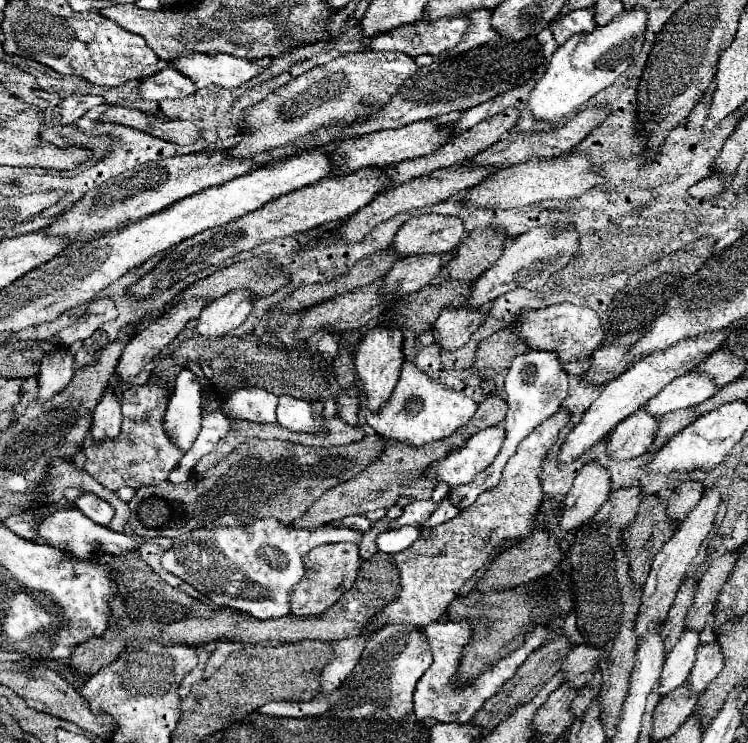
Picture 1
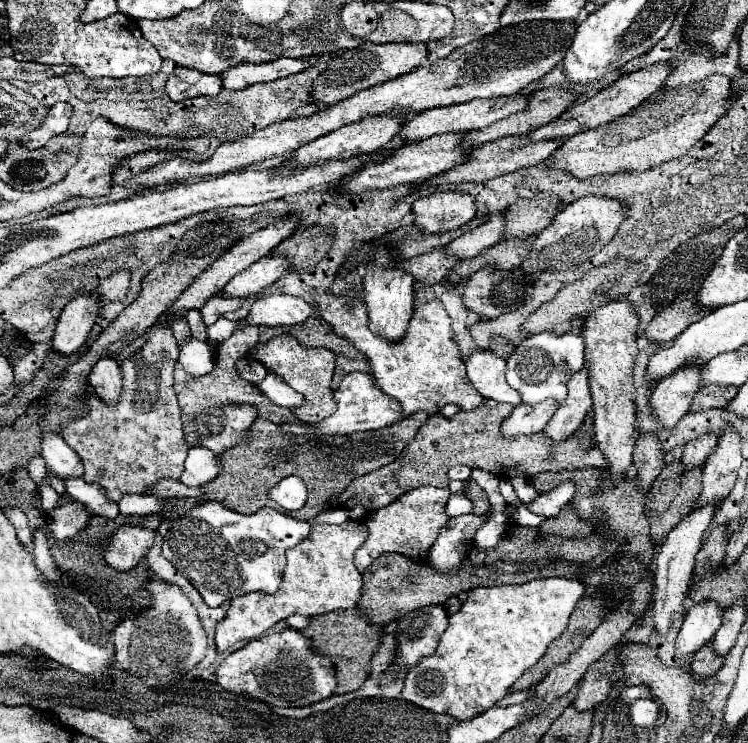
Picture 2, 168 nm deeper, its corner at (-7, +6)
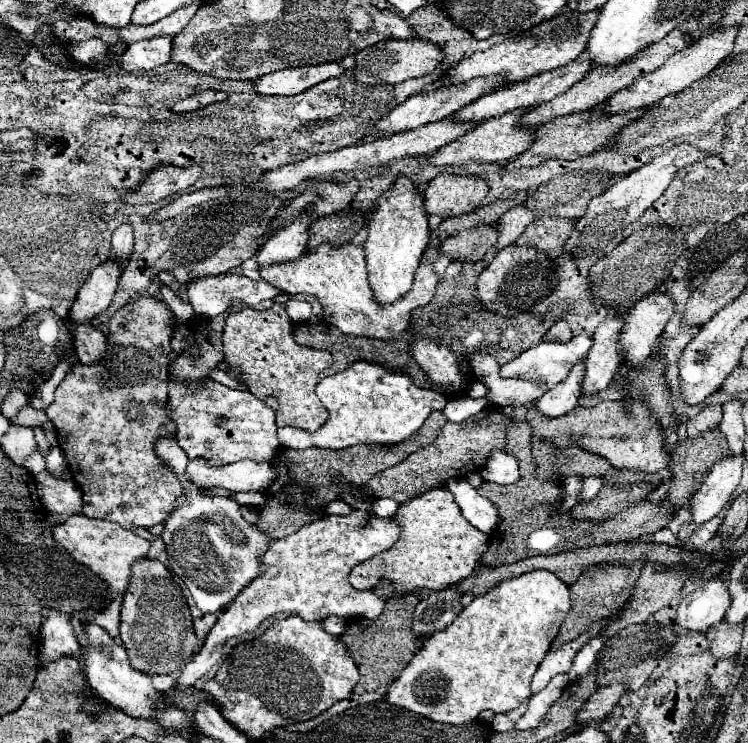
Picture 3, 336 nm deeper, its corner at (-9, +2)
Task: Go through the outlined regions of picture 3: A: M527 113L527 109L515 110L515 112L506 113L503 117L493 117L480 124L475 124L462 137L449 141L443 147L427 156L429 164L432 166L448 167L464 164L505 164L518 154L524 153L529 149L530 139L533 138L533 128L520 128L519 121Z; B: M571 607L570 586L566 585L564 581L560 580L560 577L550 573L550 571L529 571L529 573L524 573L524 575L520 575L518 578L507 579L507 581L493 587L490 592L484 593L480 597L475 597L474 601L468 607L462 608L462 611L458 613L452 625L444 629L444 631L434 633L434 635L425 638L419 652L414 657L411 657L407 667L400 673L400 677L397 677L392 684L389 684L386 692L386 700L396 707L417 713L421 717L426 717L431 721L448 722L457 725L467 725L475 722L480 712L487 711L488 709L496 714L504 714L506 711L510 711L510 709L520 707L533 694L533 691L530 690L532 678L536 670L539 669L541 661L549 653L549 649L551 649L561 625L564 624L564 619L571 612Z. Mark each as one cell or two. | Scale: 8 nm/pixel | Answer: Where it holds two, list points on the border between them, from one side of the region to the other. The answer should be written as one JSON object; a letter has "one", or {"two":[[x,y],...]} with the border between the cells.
{"A":"one","B":"one"}

